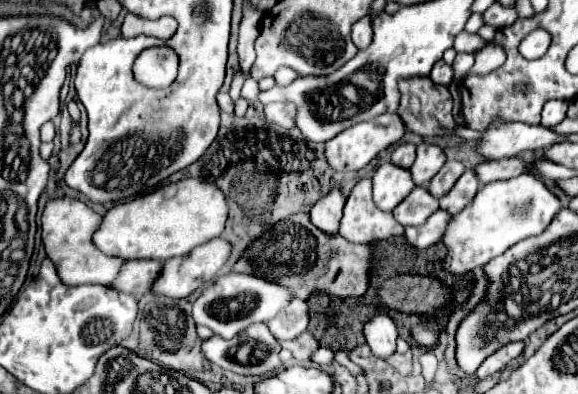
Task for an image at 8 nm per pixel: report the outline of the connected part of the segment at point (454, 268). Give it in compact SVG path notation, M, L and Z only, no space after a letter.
M528 173L508 181L494 181L484 185L478 189L474 201L468 207L452 215L442 235L442 243L448 249L442 265L444 271L450 275L464 275L476 267L486 265L514 243L532 235L540 235L560 209L560 201L546 189L546 185Z

